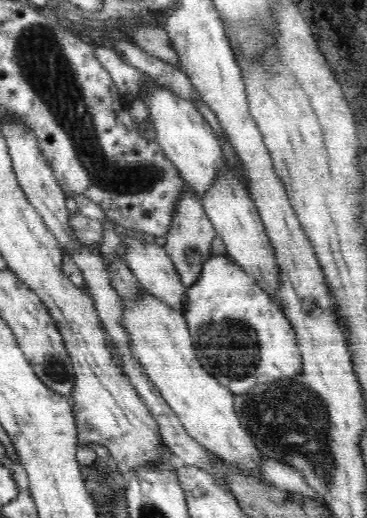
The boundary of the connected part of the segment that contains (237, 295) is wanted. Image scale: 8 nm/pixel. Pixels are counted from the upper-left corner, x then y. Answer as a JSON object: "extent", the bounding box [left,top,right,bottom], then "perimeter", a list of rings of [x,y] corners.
{"extent":[184,254,302,396],"perimeter":[[[212,254],[203,264],[203,271],[196,284],[187,289],[188,306],[184,317],[192,337],[192,347],[204,369],[216,377],[220,384],[235,396],[246,394],[258,383],[270,383],[280,378],[295,378],[302,371],[302,354],[295,330],[284,312],[272,303],[254,277],[244,272],[227,255]]]}

